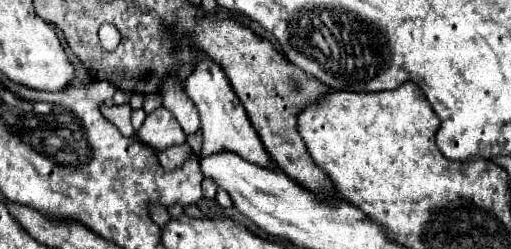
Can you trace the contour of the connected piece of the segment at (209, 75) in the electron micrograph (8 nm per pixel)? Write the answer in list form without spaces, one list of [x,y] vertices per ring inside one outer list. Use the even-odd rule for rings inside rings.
[[[199,55],[193,63],[193,69],[189,73],[189,77],[185,79],[185,93],[187,97],[195,103],[195,107],[199,109],[199,119],[201,119],[201,131],[203,131],[203,151],[201,155],[211,155],[211,153],[219,153],[219,151],[233,151],[237,155],[241,155],[243,159],[261,165],[261,167],[271,167],[269,163],[269,155],[259,139],[259,135],[255,133],[243,103],[237,99],[235,91],[231,89],[225,71],[221,69],[221,65],[217,65],[213,59]]]

